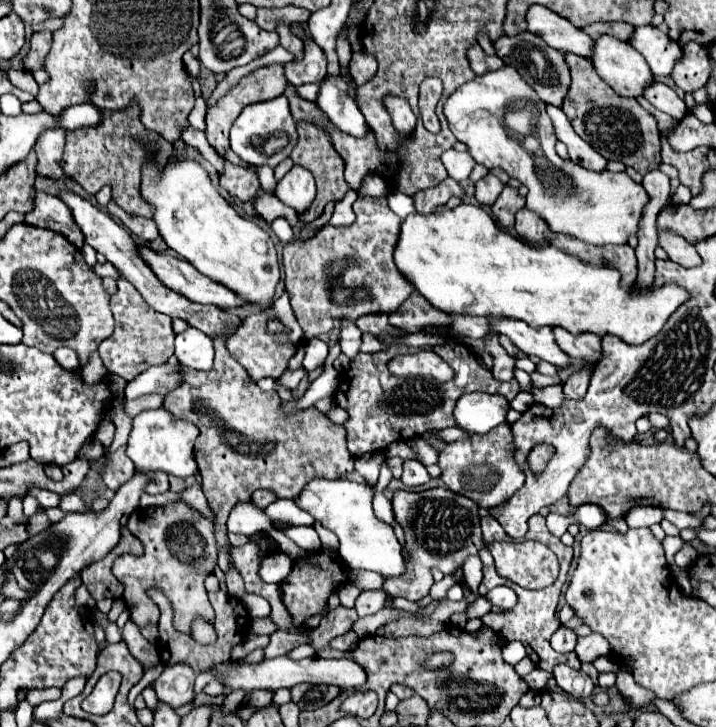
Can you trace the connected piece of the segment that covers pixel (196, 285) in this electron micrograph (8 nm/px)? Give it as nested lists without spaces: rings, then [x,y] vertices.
[[[141,245],[139,251],[147,259],[151,269],[155,271],[155,275],[167,287],[185,295],[187,299],[197,301],[197,303],[209,303],[209,305],[215,305],[221,309],[247,305],[247,301],[239,299],[239,295],[235,295],[235,291],[223,287],[221,283],[215,283],[213,279],[209,279],[207,275],[203,275],[195,267],[191,267],[191,263],[175,259],[167,253],[165,255],[155,253],[147,245]]]

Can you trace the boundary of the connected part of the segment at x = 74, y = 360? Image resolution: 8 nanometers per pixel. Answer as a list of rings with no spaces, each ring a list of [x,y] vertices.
[[[57,349],[57,351],[55,351],[55,359],[57,359],[59,365],[65,367],[67,371],[75,371],[75,369],[81,367],[79,357],[77,357],[75,351],[71,351],[71,349]]]

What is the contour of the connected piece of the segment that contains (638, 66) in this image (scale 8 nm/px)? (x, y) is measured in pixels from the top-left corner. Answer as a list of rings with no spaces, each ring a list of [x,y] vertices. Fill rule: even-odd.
[[[603,35],[595,41],[591,63],[621,97],[641,97],[645,87],[655,79],[643,55],[629,43],[613,39],[611,35]]]

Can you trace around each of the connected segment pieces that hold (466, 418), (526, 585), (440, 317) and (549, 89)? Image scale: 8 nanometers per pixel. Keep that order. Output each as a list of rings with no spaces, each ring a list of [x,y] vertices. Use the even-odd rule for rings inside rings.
[[[467,393],[455,405],[455,421],[469,433],[489,433],[499,423],[505,423],[509,401],[491,393]]]
[[[539,541],[491,543],[497,573],[523,589],[543,589],[559,575],[559,561],[547,545]]]
[[[413,291],[409,299],[389,315],[389,325],[407,333],[417,333],[427,327],[449,327],[451,317],[431,307],[419,291]]]
[[[529,31],[519,33],[515,37],[501,35],[499,39],[493,41],[493,47],[495,47],[497,57],[501,57],[505,61],[505,65],[513,65],[547,105],[563,107],[563,99],[567,97],[569,83],[571,83],[571,73],[569,73],[569,67],[565,61],[565,53],[555,51],[543,39],[539,39],[539,35],[533,35]]]

